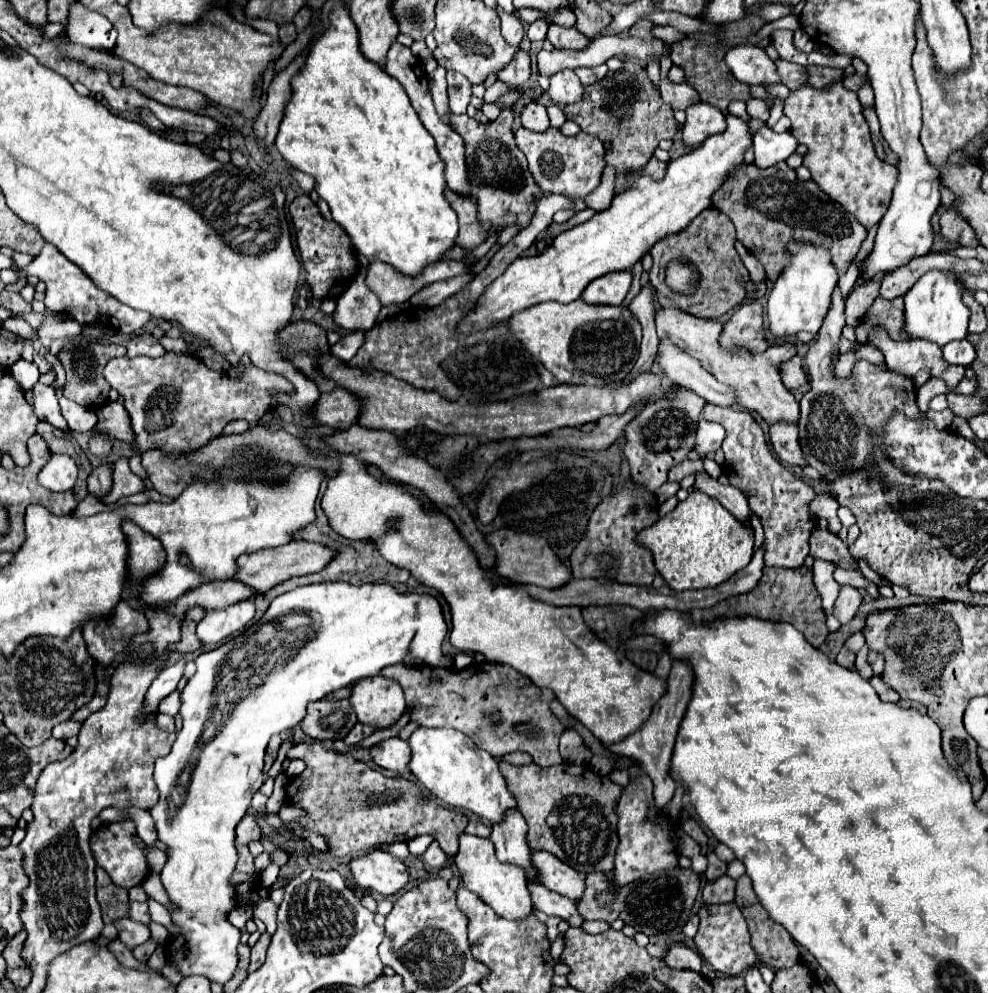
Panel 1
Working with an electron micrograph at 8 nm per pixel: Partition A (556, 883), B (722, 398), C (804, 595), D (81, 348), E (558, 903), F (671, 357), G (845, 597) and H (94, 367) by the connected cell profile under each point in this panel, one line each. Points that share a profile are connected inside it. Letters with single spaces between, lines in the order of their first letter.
A
B F
C
D H
E
G

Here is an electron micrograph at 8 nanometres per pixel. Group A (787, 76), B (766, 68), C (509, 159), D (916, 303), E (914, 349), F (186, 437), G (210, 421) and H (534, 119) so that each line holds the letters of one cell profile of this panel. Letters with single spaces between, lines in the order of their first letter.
A
B
C
D
E
F G
H

